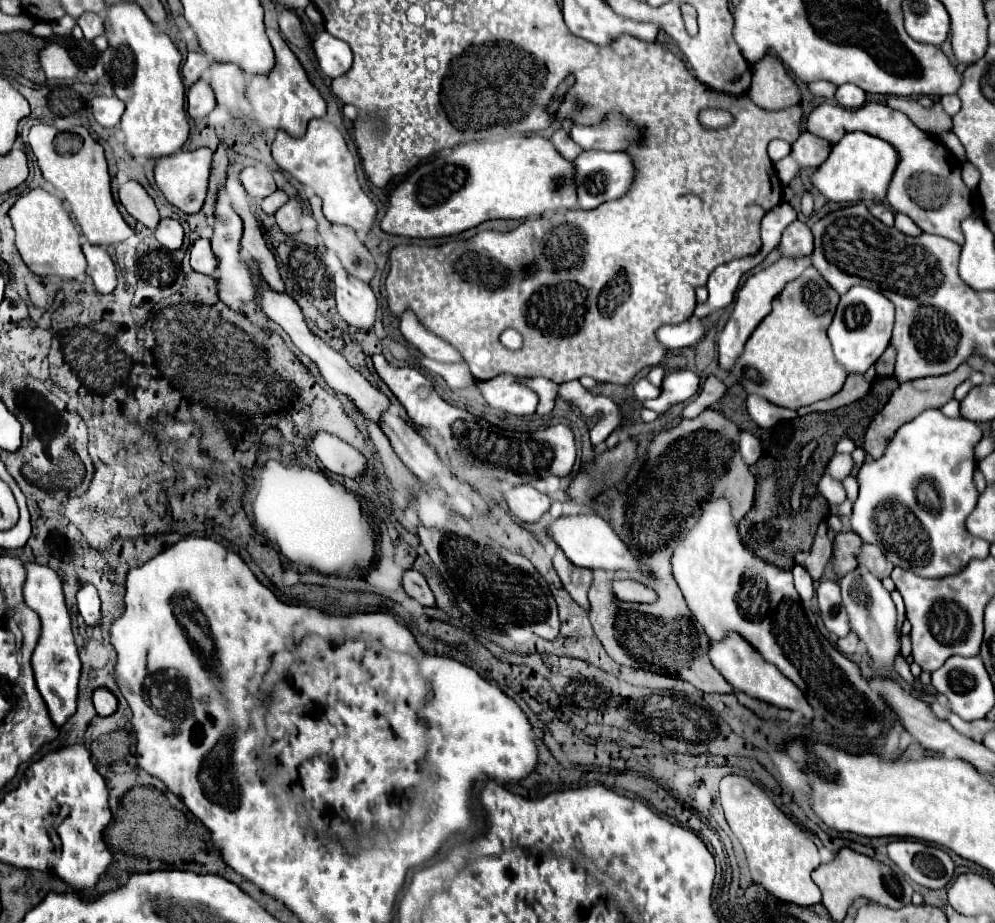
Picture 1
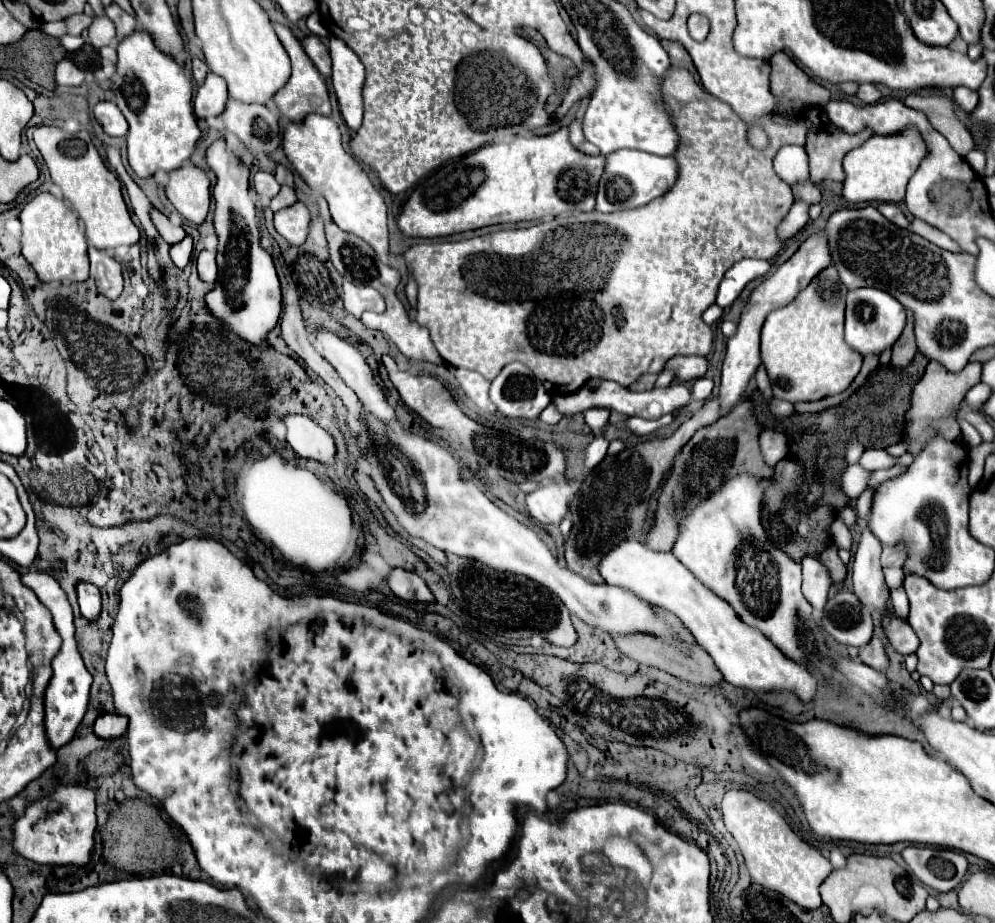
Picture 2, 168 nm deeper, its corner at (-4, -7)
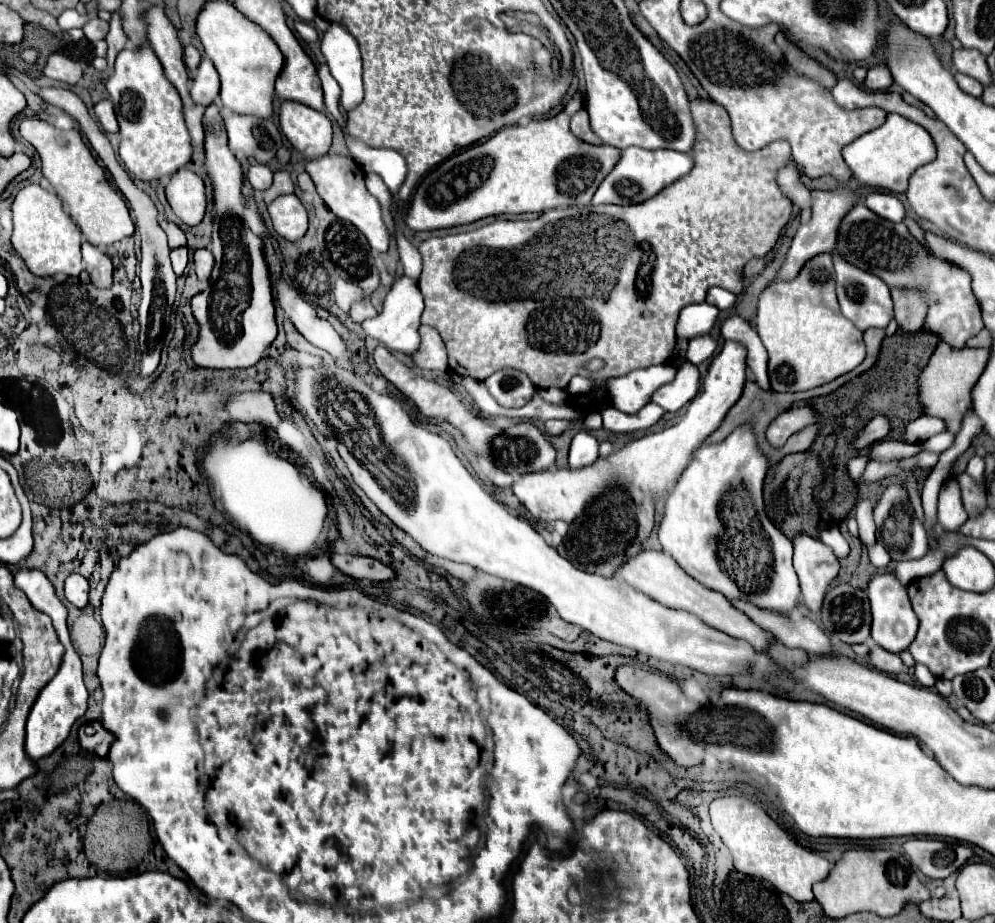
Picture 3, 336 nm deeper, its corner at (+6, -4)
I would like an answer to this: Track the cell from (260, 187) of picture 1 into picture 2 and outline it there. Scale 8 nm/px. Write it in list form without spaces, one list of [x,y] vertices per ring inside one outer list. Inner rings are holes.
[[[259,171],[259,173],[255,173],[253,183],[255,183],[255,191],[257,191],[259,195],[275,197],[275,195],[279,193],[279,183],[275,181],[275,175],[273,175],[273,173]]]

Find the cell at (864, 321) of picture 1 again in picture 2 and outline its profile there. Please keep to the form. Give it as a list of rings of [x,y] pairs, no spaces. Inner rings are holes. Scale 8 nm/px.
[[[861,287],[861,289],[851,289],[847,293],[847,315],[845,315],[845,341],[859,351],[861,355],[869,353],[881,353],[883,349],[891,347],[897,337],[901,335],[905,327],[905,309],[903,305],[889,295],[887,291],[875,289],[875,287]],[[861,303],[867,303],[873,307],[873,317],[863,319],[861,317]]]

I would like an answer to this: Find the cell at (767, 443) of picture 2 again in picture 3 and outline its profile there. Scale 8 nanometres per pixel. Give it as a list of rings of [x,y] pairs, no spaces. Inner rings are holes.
[[[807,406],[787,410],[787,412],[779,414],[773,420],[773,424],[769,424],[769,428],[765,432],[765,438],[773,448],[781,448],[791,434],[795,434],[797,430],[813,424],[815,420],[817,420],[817,414]]]

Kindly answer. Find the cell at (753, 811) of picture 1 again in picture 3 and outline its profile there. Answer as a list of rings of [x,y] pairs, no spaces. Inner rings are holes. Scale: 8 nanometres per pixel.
[[[745,796],[715,798],[709,810],[713,828],[733,854],[735,868],[739,872],[771,882],[779,892],[785,892],[797,902],[813,900],[811,886],[819,880],[825,880],[829,874],[829,862],[825,858],[789,838],[787,832],[781,830],[779,824],[769,818],[769,814],[761,806],[757,806]]]

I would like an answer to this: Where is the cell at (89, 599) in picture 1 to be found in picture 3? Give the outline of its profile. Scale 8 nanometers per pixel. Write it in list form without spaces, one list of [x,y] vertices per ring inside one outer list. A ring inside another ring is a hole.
[[[71,574],[65,580],[65,598],[75,604],[77,608],[85,608],[89,602],[89,582],[79,576],[79,574]]]

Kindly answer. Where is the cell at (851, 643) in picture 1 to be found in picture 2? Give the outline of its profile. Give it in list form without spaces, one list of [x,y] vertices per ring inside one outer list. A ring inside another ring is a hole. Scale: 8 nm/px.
[[[873,637],[871,643],[867,643],[867,647],[859,649],[859,661],[863,661],[865,665],[869,665],[877,671],[887,671],[889,657],[883,647],[883,641],[879,637]]]

